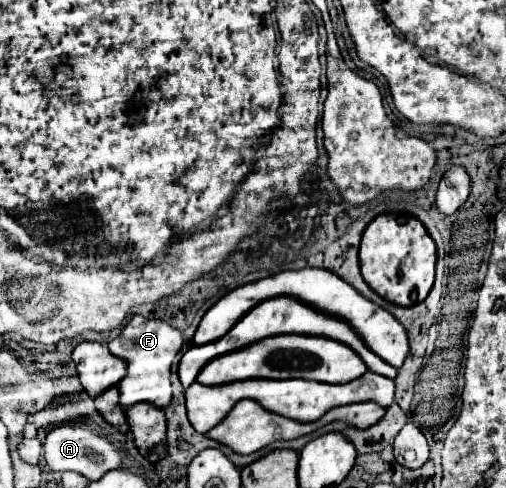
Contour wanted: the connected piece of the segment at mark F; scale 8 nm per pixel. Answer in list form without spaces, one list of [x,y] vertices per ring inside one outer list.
[[[133,316],[131,322],[121,330],[121,334],[109,342],[113,356],[127,360],[127,376],[117,384],[119,404],[129,408],[139,402],[149,402],[157,408],[165,408],[171,402],[171,364],[181,350],[181,332],[163,320],[147,320],[143,316]]]

